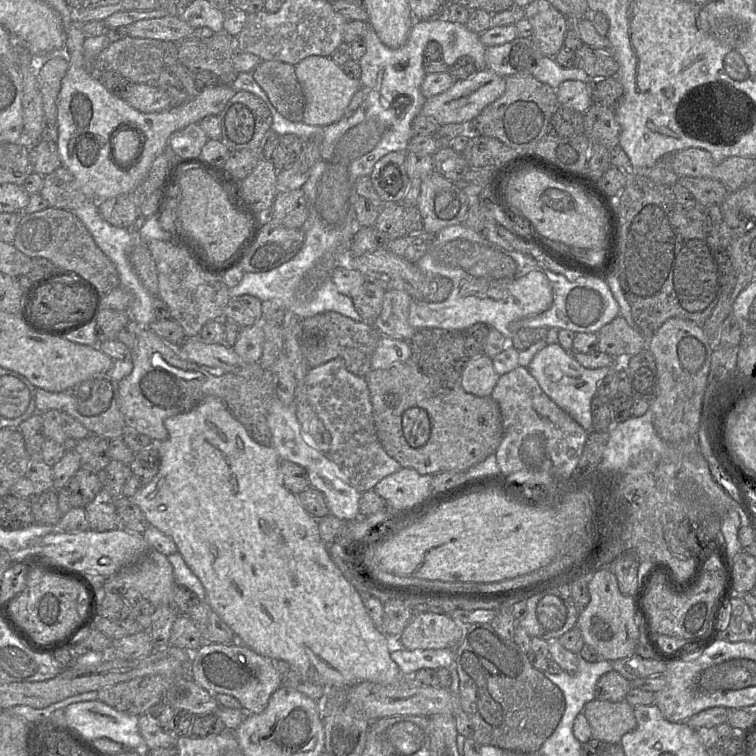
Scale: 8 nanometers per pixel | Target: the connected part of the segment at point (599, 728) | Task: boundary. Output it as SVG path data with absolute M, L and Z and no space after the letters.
M593 699L583 707L583 714L586 716L592 731L592 738L604 743L620 743L621 738L636 728L637 722L633 707L625 700L611 702L607 700Z

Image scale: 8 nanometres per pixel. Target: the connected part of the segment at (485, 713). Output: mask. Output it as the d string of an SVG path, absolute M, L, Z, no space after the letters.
M474 623L463 626L463 640L456 648L456 669L459 676L459 708L469 717L472 723L472 739L480 745L491 745L503 750L517 753L536 753L542 744L557 728L565 711L565 699L562 691L547 679L543 672L534 668L527 655L519 648L514 640L506 639L499 634L489 623Z

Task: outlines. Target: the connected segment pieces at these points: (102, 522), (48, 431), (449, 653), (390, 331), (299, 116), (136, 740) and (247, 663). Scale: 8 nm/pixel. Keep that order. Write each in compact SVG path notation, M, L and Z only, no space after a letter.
M100 490L84 510L90 530L105 532L123 528L115 509L115 497L105 490Z
M49 410L41 413L41 418L46 439L64 445L66 450L72 450L75 442L91 436L79 421L64 412Z
M390 645L389 649L403 676L413 676L420 669L449 668L455 658L454 648L408 650L401 645Z
M391 289L384 294L382 309L374 321L381 336L409 341L416 330L409 324L409 308L412 298L402 290Z
M262 60L252 71L252 76L285 119L303 121L305 98L294 65Z
M95 700L73 703L67 706L65 708L66 723L57 723L51 719L49 724L64 725L87 741L93 742L97 738L110 739L120 743L126 750L144 751L144 740L138 726L139 716L118 711L99 700Z
M238 641L229 644L204 643L193 652L190 678L212 695L227 694L235 697L248 714L262 713L270 696L282 686L282 676L275 668L274 660Z

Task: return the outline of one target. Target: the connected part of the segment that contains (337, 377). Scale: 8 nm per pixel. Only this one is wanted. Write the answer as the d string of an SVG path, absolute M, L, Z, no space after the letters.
M341 358L309 368L304 385L308 403L331 435L327 455L350 486L361 493L373 490L379 481L402 467L386 453L377 437L365 379L349 372Z

